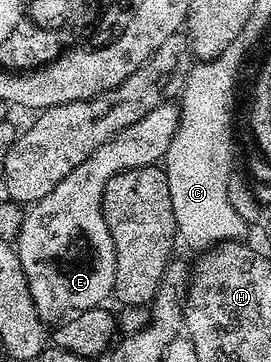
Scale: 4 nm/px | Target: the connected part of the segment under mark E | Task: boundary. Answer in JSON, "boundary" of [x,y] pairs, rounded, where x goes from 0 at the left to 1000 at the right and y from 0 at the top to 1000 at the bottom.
{"boundary":[[[616,285],[546,307],[531,329],[502,329],[502,340],[458,351],[399,395],[354,406],[280,472],[251,472],[162,550],[92,580],[59,685],[133,859],[159,887],[214,892],[314,854],[358,854],[391,818],[417,812],[428,682],[376,580],[384,517],[399,517],[399,494],[461,467],[583,456],[609,436],[661,340],[653,287]]]}

